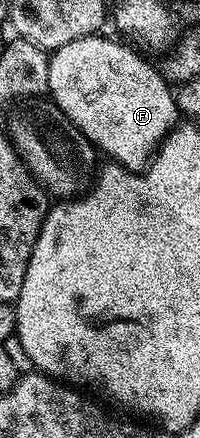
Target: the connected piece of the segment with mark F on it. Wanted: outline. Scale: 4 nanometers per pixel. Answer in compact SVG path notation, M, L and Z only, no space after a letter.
M97 33L80 37L53 51L48 65L48 95L58 110L72 125L76 125L76 129L80 129L80 133L84 133L84 137L88 137L101 154L103 151L110 155L106 157L130 171L141 172L154 158L166 134L179 122L178 100L165 74L159 68L157 71L145 59L145 54L139 53L129 42L117 43L114 39L105 39L103 35Z

